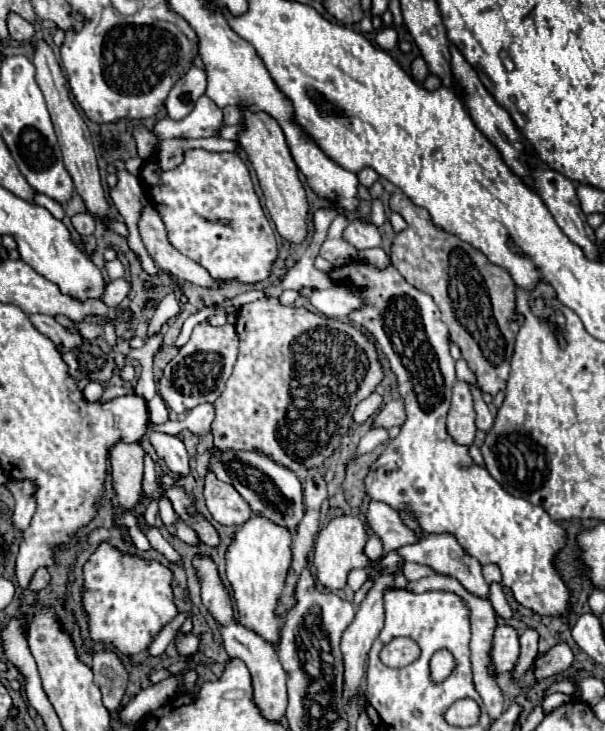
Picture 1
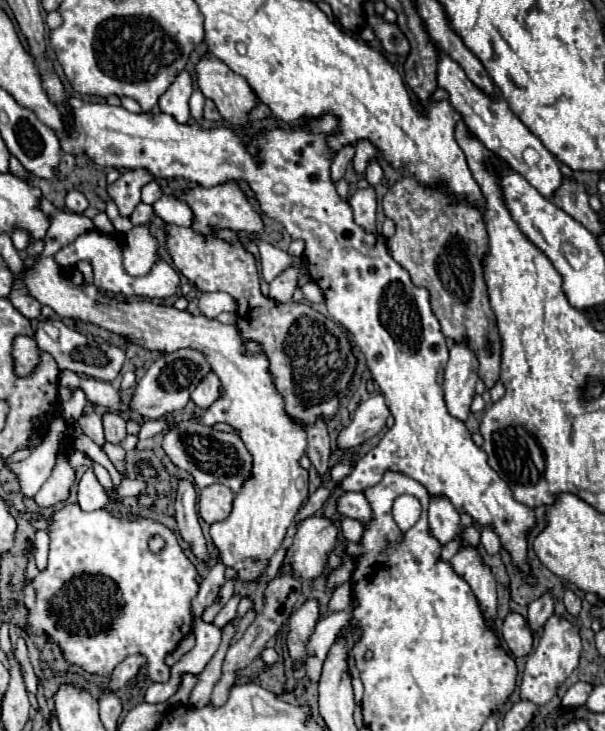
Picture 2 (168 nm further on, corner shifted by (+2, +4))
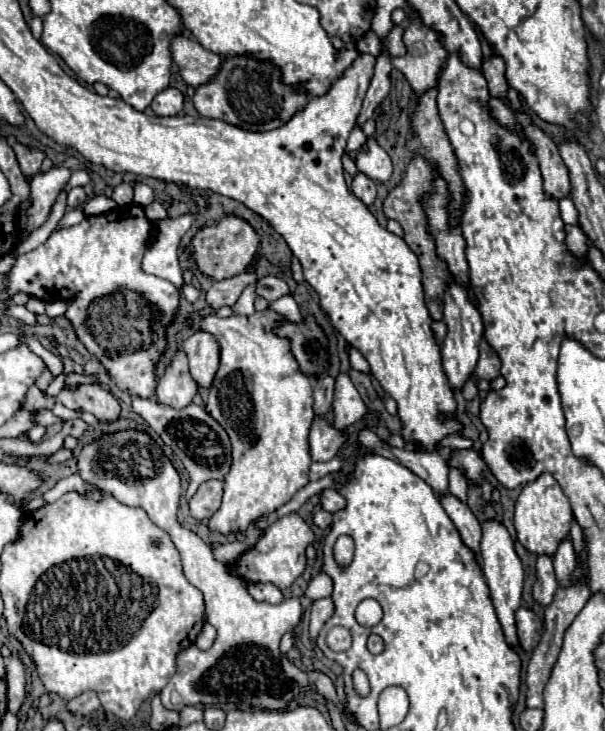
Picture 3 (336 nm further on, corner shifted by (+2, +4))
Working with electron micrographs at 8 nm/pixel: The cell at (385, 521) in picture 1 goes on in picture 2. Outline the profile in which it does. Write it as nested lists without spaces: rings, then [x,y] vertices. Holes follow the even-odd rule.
[[[345,492],[341,498],[339,498],[339,504],[337,504],[337,510],[343,514],[343,516],[349,516],[349,518],[357,518],[363,526],[365,522],[369,522],[369,518],[373,518],[373,510],[369,506],[369,500],[359,492]]]

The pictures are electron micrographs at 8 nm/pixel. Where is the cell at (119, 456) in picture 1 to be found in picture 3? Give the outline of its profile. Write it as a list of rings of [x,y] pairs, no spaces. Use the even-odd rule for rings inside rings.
[[[79,384],[75,390],[65,390],[55,396],[55,402],[63,404],[69,410],[91,412],[99,420],[119,418],[119,402],[111,396],[109,390],[99,384]]]

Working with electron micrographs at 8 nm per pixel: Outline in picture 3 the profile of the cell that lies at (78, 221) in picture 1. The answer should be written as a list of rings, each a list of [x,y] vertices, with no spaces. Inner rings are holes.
[[[81,186],[69,190],[69,196],[67,196],[67,206],[69,208],[83,208],[85,202],[87,202],[87,196],[85,196],[85,190]]]

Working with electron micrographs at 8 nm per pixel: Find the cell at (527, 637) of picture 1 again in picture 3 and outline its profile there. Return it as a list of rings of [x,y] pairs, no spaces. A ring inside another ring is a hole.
[[[541,554],[537,556],[537,582],[533,584],[533,598],[539,604],[549,606],[555,590],[557,590],[557,578],[553,572],[553,558]]]

